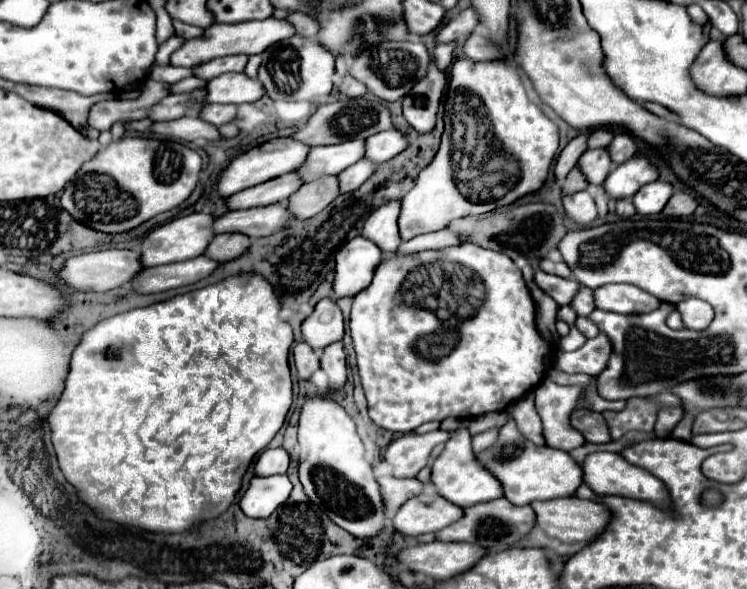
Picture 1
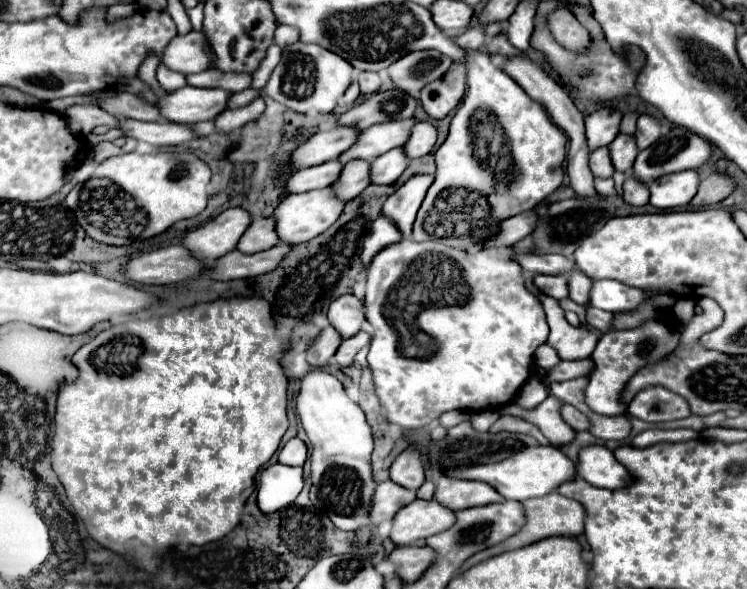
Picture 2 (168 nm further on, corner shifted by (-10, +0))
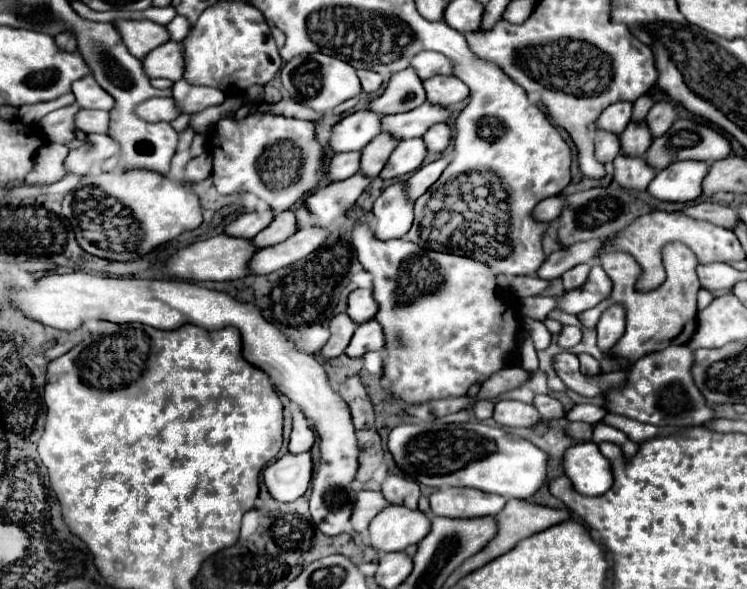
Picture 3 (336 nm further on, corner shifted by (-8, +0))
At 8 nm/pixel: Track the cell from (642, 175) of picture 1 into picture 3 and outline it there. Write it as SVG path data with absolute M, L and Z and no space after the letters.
M678 119L662 137L656 137L650 151L646 151L646 159L652 167L662 169L678 159L698 159L698 161L718 161L730 155L730 141L712 125L706 125L696 119Z

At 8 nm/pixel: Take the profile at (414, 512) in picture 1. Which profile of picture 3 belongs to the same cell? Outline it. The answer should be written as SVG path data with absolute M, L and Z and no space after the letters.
M384 507L368 527L368 541L376 551L404 551L408 545L420 543L430 531L430 519L422 511L410 511L406 507Z

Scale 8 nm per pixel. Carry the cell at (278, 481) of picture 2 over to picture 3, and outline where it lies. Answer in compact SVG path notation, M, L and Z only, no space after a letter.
M288 453L280 457L276 463L268 465L264 469L264 483L270 491L270 495L278 501L296 501L302 497L310 485L314 471L312 463L312 453Z

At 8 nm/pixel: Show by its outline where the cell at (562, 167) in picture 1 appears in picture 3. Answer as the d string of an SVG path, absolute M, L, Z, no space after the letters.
M614 103L598 119L598 127L614 133L622 133L632 119L632 103Z

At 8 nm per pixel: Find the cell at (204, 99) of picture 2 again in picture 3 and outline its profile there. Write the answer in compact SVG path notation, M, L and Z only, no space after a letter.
M154 97L148 101L142 101L134 113L150 123L156 121L172 121L174 117L180 115L180 111L174 107L174 99L166 99L166 97Z

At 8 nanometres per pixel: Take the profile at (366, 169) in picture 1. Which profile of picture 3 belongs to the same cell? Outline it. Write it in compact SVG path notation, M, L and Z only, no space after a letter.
M422 137L404 139L398 143L394 153L390 155L386 167L380 171L382 179L396 179L406 173L416 171L426 157L426 143Z

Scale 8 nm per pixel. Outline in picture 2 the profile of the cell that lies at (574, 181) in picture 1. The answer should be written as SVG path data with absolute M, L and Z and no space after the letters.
M600 147L596 151L590 153L590 171L594 177L600 179L608 179L614 173L614 167L610 163L610 155L608 155L608 147Z

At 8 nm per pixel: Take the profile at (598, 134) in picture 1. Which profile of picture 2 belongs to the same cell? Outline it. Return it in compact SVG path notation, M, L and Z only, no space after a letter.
M626 113L622 117L622 123L620 123L620 133L634 135L634 131L636 131L636 119L638 119L638 113Z

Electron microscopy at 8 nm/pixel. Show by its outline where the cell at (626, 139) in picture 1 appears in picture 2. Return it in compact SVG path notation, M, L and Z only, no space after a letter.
M640 115L634 137L636 137L638 149L650 147L650 145L656 143L658 137L660 137L660 123L658 123L654 117L650 117L650 115Z

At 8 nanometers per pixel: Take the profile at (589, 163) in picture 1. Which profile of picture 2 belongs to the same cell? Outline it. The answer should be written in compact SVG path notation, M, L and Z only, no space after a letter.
M618 135L610 145L610 159L612 159L612 165L616 171L622 171L622 173L630 173L632 171L632 163L638 155L638 149L636 149L636 141L632 135Z

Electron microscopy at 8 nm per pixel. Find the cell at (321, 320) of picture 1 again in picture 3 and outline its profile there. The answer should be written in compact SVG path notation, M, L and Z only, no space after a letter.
M356 289L348 297L348 315L356 323L364 323L378 313L378 303L372 297L372 289Z

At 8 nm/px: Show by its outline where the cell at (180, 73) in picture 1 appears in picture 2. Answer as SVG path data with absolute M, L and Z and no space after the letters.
M164 63L158 65L158 71L156 71L156 73L158 73L156 77L158 77L160 85L162 85L166 91L176 91L176 89L186 87L186 75L180 73L180 71L168 69Z

